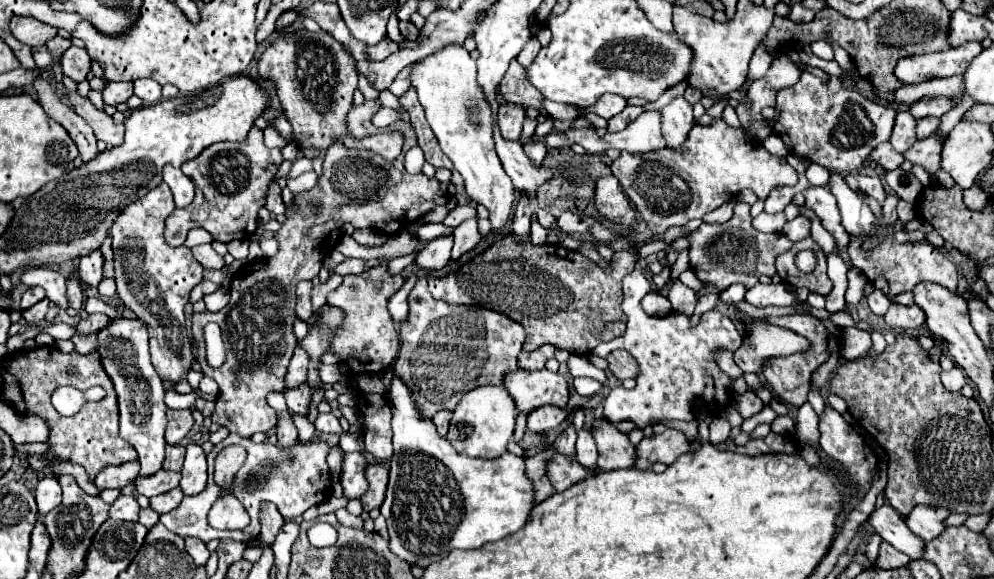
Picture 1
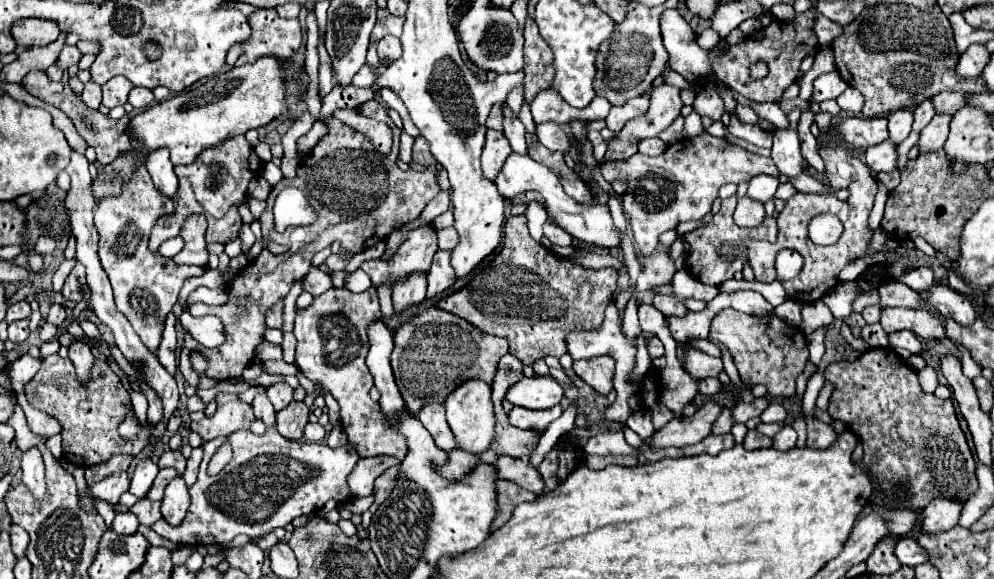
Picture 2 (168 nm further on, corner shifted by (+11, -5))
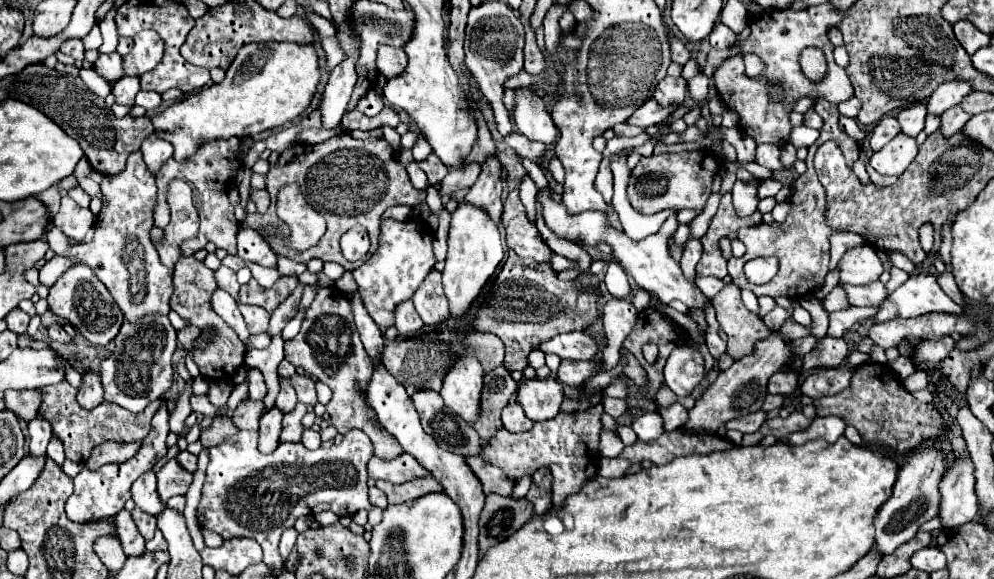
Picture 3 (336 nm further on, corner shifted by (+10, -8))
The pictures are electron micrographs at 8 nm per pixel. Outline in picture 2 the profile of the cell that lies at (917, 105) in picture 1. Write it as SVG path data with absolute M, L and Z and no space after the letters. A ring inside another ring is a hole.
M941 92L933 98L933 104L937 106L939 114L955 114L967 104L967 98L969 94L963 92Z

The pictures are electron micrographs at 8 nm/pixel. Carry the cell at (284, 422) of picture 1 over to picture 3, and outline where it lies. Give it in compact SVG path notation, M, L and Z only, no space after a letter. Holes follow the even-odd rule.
M252 369L250 377L248 377L248 383L250 383L250 399L254 401L262 401L266 397L266 383L262 379L262 373L258 369Z

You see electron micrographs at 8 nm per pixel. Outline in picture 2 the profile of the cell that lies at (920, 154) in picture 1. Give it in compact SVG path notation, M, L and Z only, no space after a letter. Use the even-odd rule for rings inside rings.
M937 114L929 126L925 126L921 130L921 138L919 138L919 148L921 150L939 150L943 148L947 136L949 136L949 122L953 116L949 114Z

